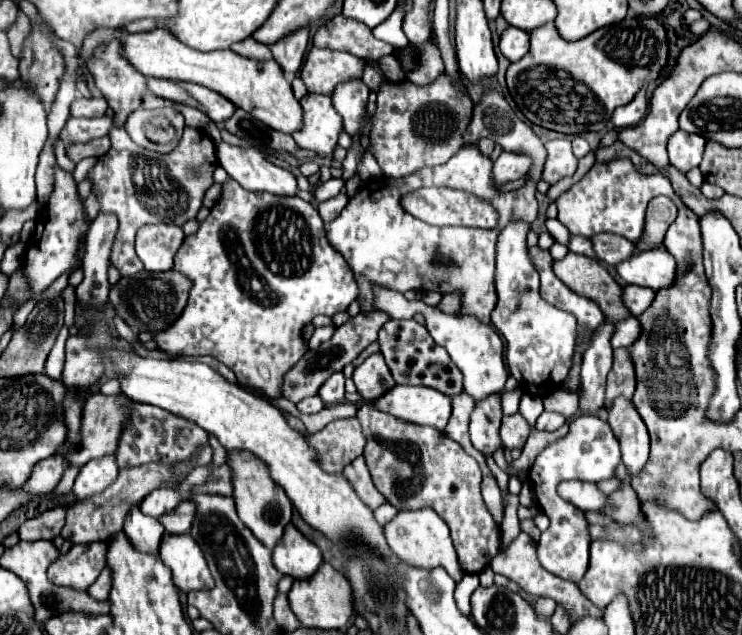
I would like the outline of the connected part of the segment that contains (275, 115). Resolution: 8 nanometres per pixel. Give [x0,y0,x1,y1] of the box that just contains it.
[121,28,303,134]

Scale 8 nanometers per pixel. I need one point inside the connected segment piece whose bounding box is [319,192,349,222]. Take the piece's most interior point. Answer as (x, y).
(328, 210)

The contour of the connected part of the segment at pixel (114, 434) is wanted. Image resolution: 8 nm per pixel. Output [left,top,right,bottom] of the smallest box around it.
[65,392,131,466]

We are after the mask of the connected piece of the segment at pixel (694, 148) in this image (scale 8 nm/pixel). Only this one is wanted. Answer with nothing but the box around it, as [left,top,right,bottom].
[669,130,707,174]

